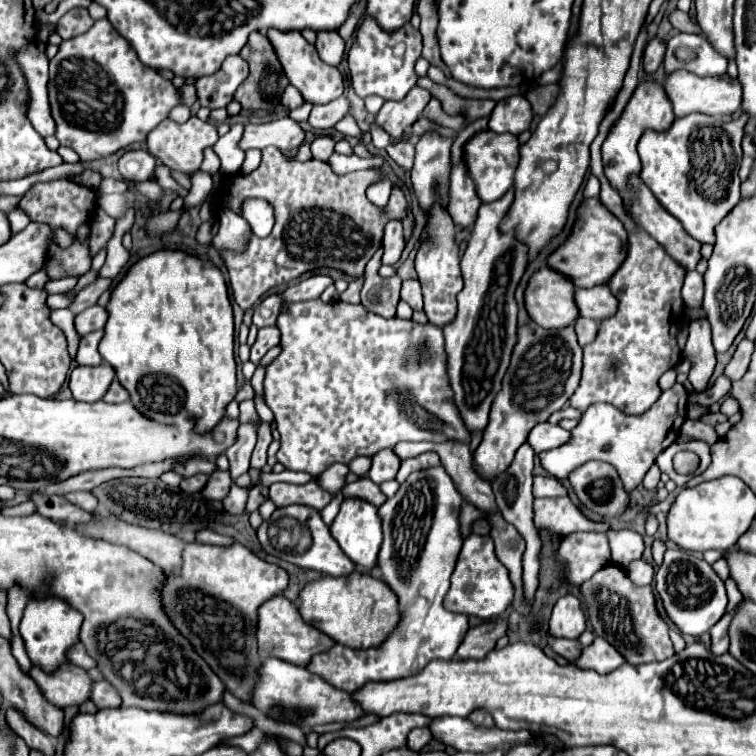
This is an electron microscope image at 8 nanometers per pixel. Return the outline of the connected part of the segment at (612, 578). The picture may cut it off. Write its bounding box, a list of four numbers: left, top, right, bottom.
[580,564,674,664]

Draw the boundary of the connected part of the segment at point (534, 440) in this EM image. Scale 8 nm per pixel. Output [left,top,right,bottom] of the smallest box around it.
[526,422,570,452]

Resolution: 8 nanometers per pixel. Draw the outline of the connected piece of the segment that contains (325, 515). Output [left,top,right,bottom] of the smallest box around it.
[321,490,344,527]

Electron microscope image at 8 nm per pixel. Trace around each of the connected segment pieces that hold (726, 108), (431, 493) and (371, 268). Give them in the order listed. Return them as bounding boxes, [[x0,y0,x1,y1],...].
[[664,72,742,118],[308,466,468,694],[362,248,402,318]]

